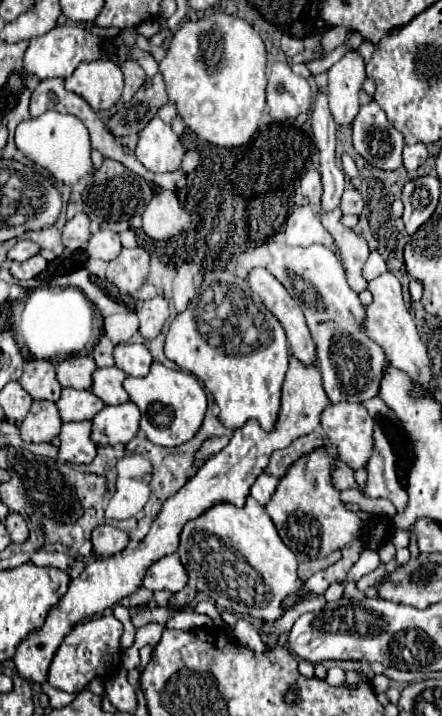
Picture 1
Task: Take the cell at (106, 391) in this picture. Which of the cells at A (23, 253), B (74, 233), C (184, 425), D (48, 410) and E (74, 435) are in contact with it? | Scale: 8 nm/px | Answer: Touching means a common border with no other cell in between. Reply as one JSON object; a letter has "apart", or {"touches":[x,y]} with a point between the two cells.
{"A":"apart","B":"apart","C":{"touches":[125,390]},"D":"apart","E":"apart"}

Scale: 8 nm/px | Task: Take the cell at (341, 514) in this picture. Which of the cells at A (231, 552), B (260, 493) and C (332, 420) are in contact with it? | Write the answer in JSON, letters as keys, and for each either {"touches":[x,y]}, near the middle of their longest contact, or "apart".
{"A":{"touches":[278,534]},"B":{"touches":[273,492]},"C":{"touches":[334,450]}}

